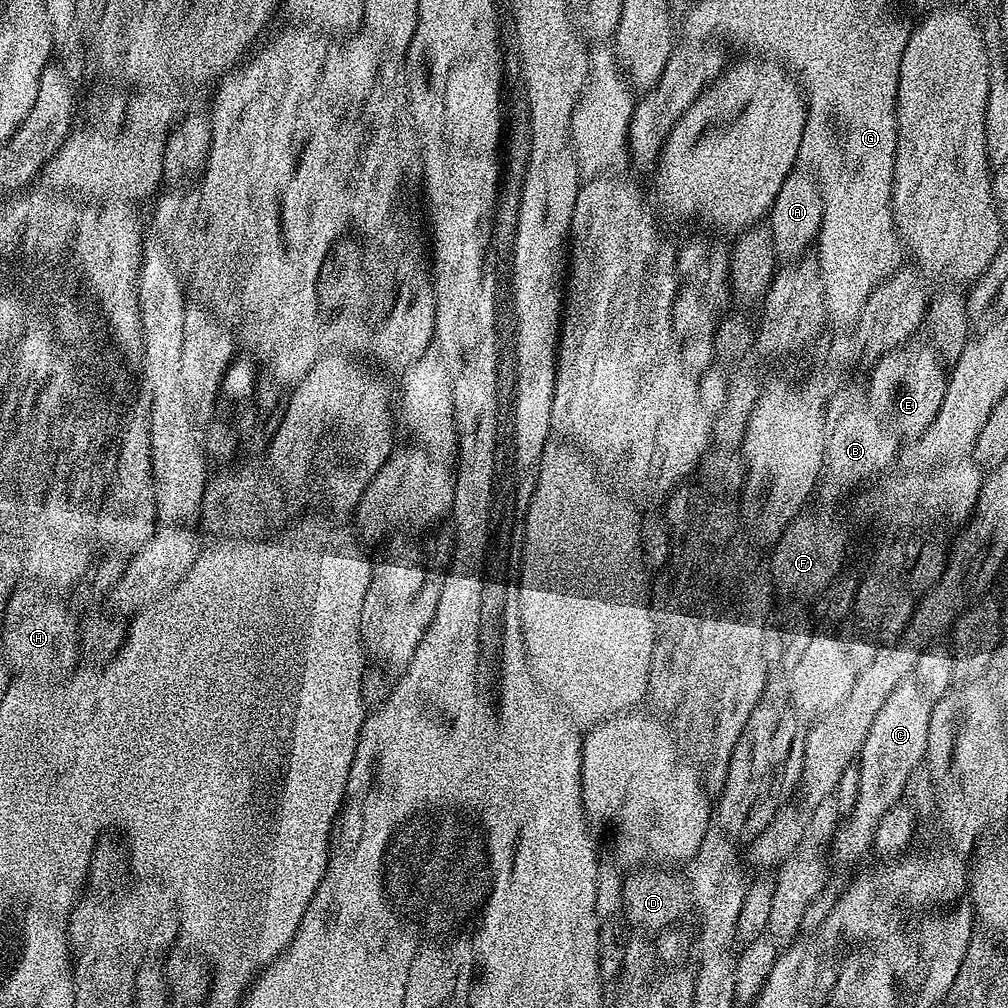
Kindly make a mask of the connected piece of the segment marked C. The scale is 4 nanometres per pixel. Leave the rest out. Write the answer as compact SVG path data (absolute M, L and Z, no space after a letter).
M909 678L898 682L894 686L890 698L886 698L882 710L878 710L878 718L874 718L874 726L870 726L870 734L866 734L866 742L862 746L858 757L858 767L860 770L860 797L854 806L854 810L843 817L844 828L836 832L836 837L832 840L832 852L844 864L852 864L855 860L860 860L864 855L872 852L872 839L874 830L878 826L878 818L890 810L890 806L901 803L906 786L906 778L915 768L924 764L926 754L926 734L930 730L930 714L932 713L933 701L928 699L928 695L916 685L915 679Z

